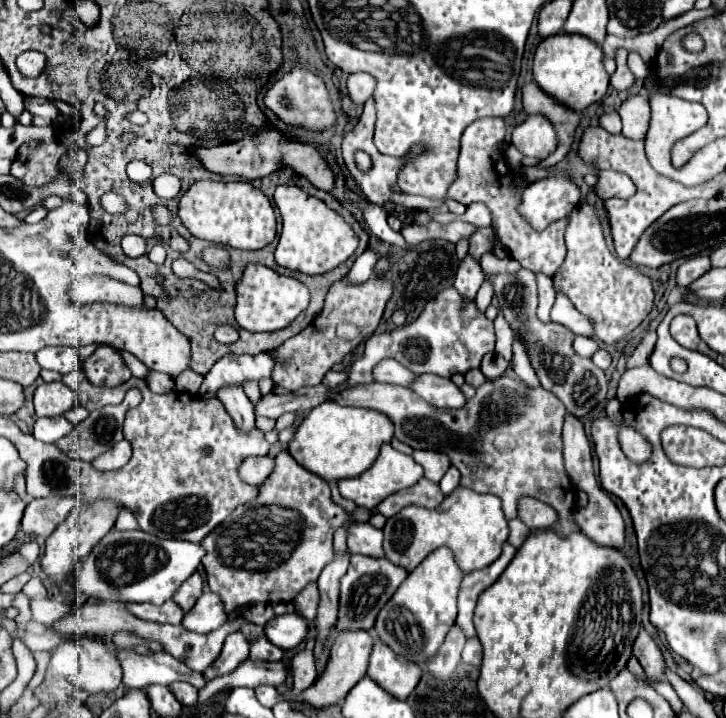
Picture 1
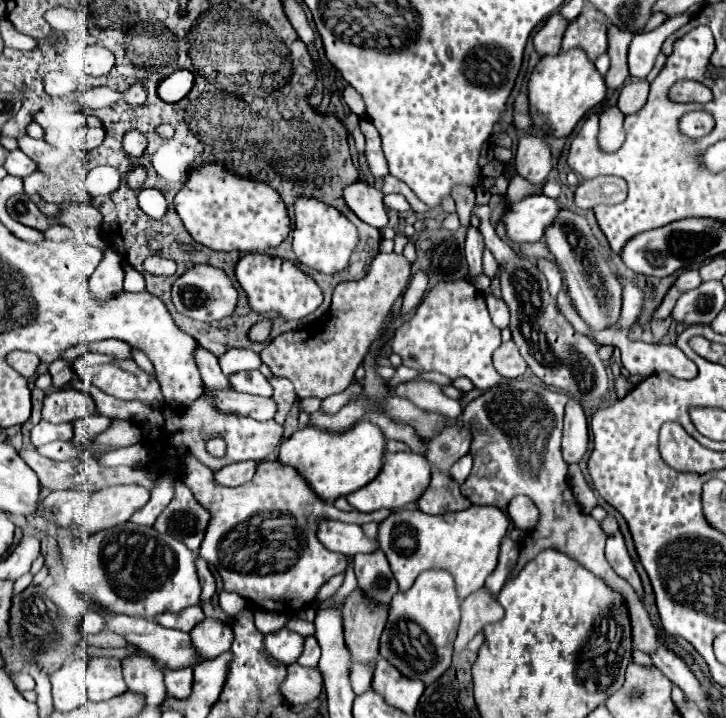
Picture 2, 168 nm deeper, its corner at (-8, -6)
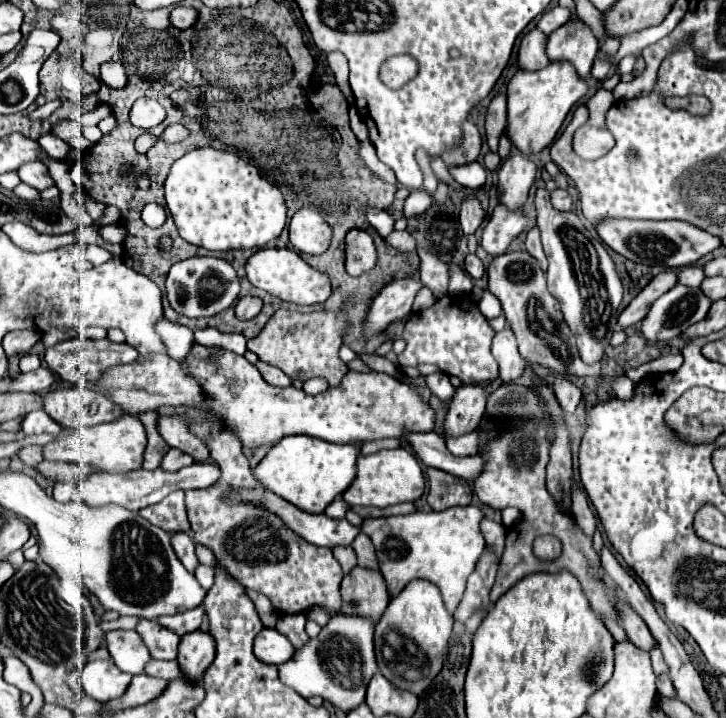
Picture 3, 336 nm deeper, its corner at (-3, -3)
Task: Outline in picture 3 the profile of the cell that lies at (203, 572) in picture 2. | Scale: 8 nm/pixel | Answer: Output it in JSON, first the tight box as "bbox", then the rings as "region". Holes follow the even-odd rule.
{"bbox":[171,532,199,572],"region":[[[185,532],[171,534],[171,544],[173,544],[173,550],[175,550],[177,558],[183,562],[183,566],[189,572],[195,572],[195,566],[199,564],[199,560],[195,556],[195,542],[191,540],[191,536],[185,534]]]}

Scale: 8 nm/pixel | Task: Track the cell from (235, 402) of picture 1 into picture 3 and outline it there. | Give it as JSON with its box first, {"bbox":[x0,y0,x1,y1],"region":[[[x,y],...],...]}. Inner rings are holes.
{"bbox":[155,316,195,360],"region":[[[163,316],[155,324],[155,332],[161,336],[161,340],[163,340],[165,348],[167,348],[167,354],[173,360],[185,360],[189,356],[191,344],[195,342],[193,330],[189,330],[187,326],[181,326],[177,322],[171,322],[171,320],[167,320]]]}

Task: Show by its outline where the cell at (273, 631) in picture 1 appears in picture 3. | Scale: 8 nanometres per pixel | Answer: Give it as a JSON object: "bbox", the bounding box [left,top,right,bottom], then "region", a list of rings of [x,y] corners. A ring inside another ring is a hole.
{"bbox":[255,628,293,664],"region":[[[263,628],[255,638],[255,656],[263,664],[283,664],[293,656],[293,644],[275,628]]]}

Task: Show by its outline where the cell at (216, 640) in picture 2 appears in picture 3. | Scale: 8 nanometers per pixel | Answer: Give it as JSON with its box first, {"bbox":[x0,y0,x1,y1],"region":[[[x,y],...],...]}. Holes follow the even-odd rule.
{"bbox":[179,632,215,682],"region":[[[191,632],[181,638],[179,644],[179,668],[187,682],[199,682],[203,680],[205,670],[215,658],[215,640],[209,632]]]}

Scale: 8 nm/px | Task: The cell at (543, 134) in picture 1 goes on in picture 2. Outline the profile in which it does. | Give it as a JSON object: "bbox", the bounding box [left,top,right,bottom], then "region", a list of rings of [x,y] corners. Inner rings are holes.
{"bbox":[514,135,552,183],"region":[[[524,135],[518,141],[514,165],[518,175],[532,183],[542,183],[552,171],[552,147],[542,135]]]}

